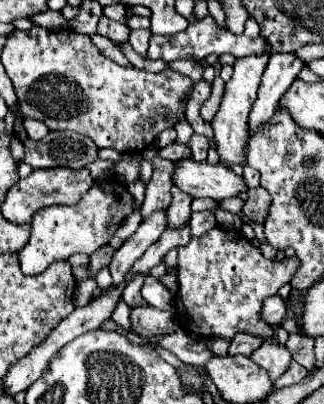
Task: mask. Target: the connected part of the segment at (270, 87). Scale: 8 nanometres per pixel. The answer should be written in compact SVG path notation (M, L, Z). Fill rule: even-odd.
M273 54L271 56L267 70L263 74L263 80L261 80L259 96L249 112L249 122L247 122L249 138L255 136L261 124L271 120L271 116L277 110L275 104L279 104L279 96L283 96L283 92L291 86L291 82L297 78L303 66L305 64L299 58L295 58L295 54Z

